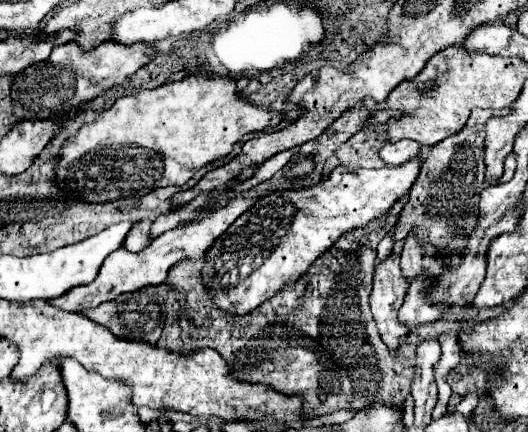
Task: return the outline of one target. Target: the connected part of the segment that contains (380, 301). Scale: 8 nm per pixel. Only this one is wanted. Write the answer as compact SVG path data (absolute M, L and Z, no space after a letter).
M396 241L392 253L386 259L378 261L374 269L372 293L368 297L380 337L390 349L396 349L400 343L400 337L408 333L408 329L404 329L404 325L400 325L396 319L398 309L410 285L410 281L400 271L402 245L404 241Z

